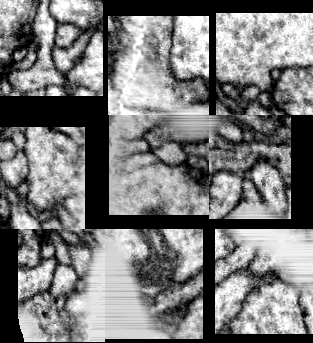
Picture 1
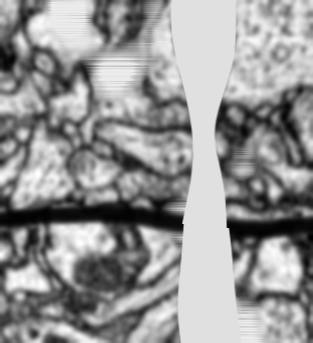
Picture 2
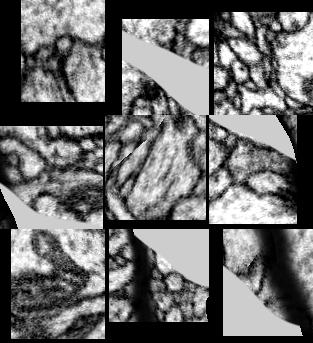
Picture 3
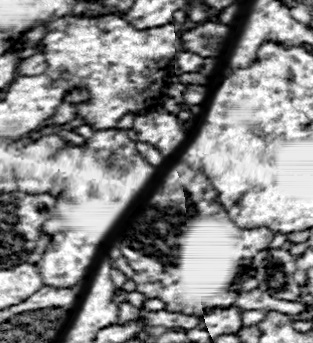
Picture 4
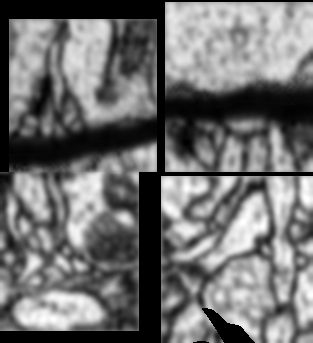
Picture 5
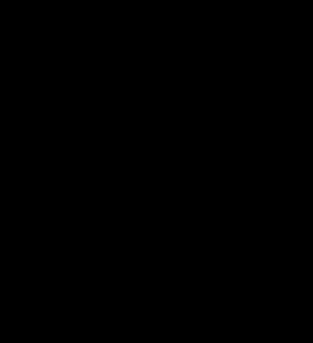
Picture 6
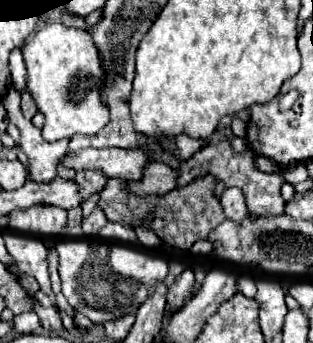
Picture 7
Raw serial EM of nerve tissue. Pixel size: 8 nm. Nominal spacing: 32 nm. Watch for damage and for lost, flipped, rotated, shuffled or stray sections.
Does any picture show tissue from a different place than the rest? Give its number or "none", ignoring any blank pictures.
4

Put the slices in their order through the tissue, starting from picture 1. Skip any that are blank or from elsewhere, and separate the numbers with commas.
1, 2, 3, 5, 7

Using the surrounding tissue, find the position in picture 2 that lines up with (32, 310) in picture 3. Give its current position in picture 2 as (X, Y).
(91, 290)

